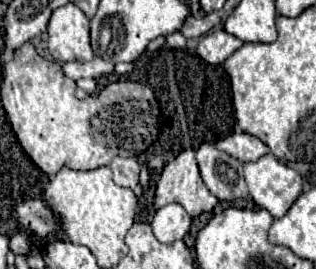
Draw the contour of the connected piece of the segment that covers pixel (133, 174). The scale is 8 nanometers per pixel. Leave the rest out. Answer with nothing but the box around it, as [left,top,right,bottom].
[110,158,140,188]

